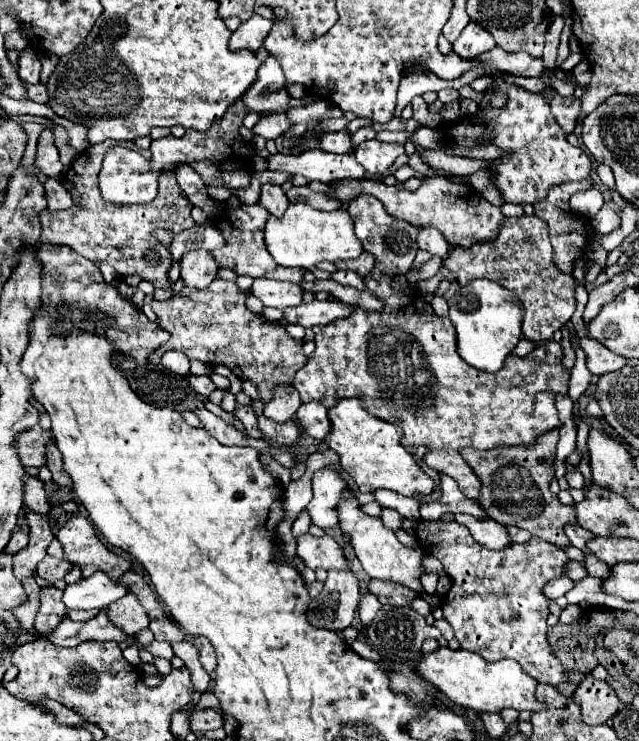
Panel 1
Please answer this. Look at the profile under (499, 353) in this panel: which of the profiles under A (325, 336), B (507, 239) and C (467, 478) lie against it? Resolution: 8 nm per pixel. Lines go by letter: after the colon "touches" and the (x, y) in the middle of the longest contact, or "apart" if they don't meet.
A: touches (465, 360)
B: touches (509, 290)
C: apart

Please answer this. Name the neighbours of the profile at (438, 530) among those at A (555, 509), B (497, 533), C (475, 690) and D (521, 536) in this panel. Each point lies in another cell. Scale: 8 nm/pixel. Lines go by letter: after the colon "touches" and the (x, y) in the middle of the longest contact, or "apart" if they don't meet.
A: touches (549, 542)
B: touches (476, 540)
C: touches (500, 660)
D: touches (522, 542)

